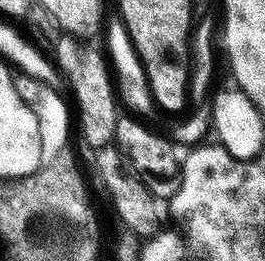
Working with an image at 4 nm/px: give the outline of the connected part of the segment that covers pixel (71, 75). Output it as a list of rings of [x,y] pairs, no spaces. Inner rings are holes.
[[[62,34],[52,45],[52,59],[58,73],[69,83],[73,91],[72,103],[75,105],[75,124],[81,127],[81,136],[93,150],[108,148],[114,143],[113,135],[119,115],[119,99],[115,91],[115,80],[111,75],[107,56],[100,48],[92,48],[88,39],[80,36]],[[77,103],[77,108],[76,104]]]

